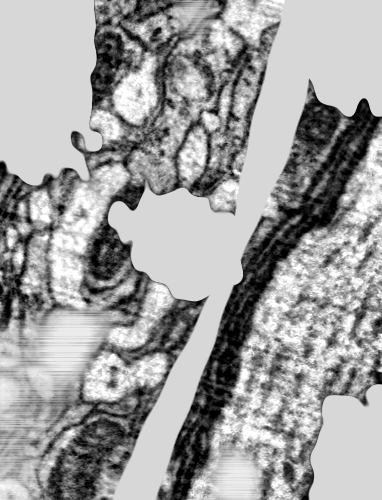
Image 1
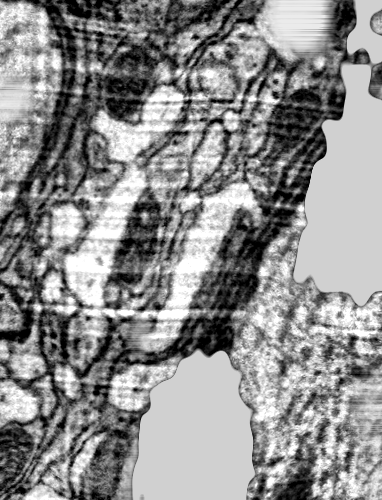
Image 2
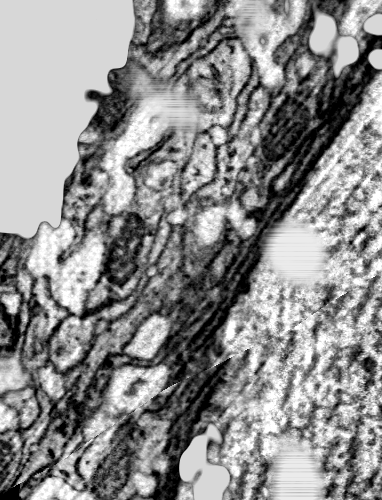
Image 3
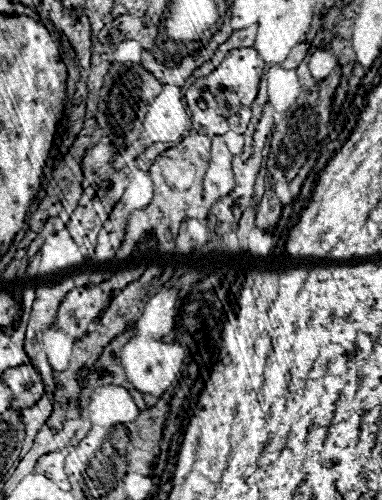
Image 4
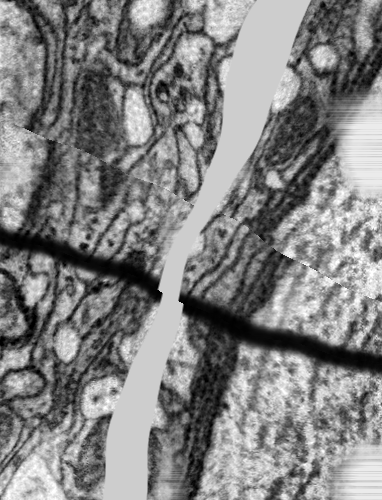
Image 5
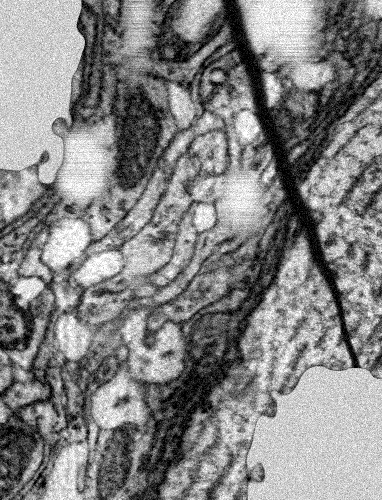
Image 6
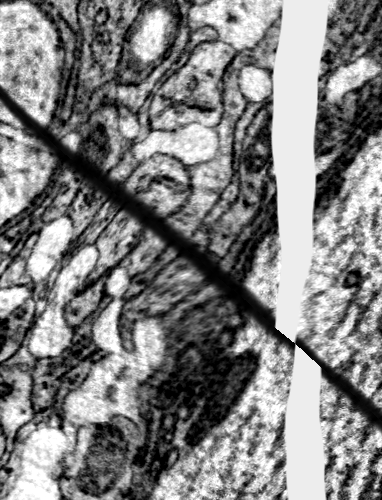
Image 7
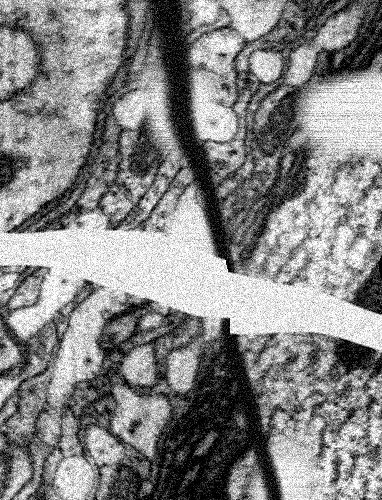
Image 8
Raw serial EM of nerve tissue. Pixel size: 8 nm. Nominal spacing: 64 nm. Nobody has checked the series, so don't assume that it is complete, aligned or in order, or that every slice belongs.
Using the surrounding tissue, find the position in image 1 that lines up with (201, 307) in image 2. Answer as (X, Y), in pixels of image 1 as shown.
(188, 309)

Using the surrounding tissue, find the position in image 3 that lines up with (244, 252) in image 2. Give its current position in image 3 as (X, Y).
(234, 265)

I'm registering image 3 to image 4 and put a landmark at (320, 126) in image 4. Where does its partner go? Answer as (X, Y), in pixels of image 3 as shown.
(311, 120)

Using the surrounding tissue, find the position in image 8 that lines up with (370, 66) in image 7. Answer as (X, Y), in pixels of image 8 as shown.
(336, 34)

